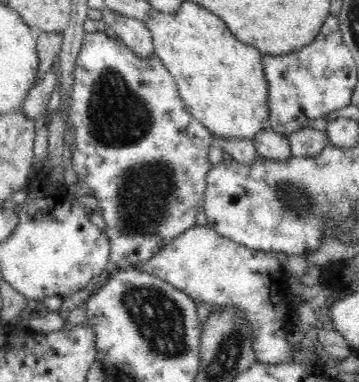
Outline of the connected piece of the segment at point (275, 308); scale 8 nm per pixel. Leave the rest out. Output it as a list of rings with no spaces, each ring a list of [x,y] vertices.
[[[202,220],[180,234],[179,238],[165,244],[153,258],[149,258],[143,264],[137,264],[134,268],[152,274],[163,282],[172,284],[190,296],[197,304],[207,304],[211,313],[223,311],[223,308],[234,307],[244,312],[244,318],[254,334],[253,351],[257,362],[265,364],[281,364],[293,360],[293,353],[303,350],[309,354],[314,352],[310,342],[306,345],[293,346],[287,340],[295,323],[292,318],[291,303],[289,303],[290,289],[287,284],[287,272],[283,269],[283,258],[275,251],[253,250],[233,242],[229,238],[221,236],[216,230],[209,228]]]

